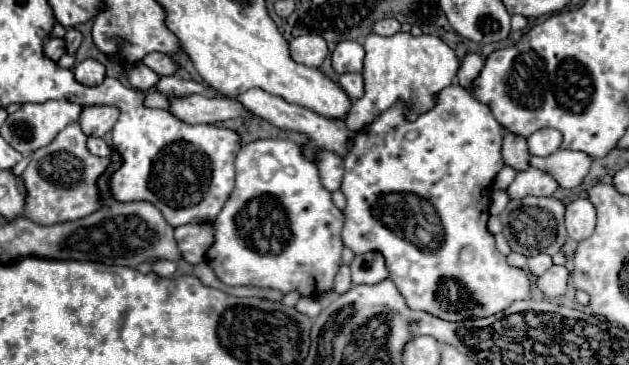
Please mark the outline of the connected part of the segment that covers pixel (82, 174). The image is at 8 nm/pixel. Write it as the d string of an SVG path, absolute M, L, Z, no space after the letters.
M79 123L67 125L53 143L37 149L31 155L29 165L21 173L27 187L25 217L37 225L55 225L63 221L75 221L101 209L97 179L105 173L111 159L91 155L87 149L87 137Z

